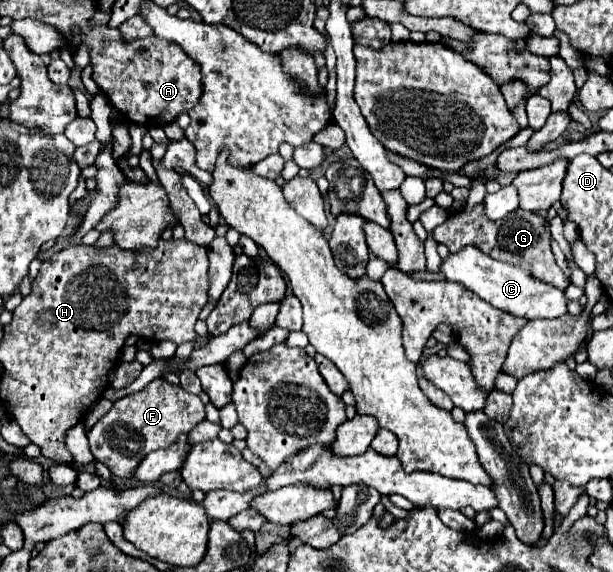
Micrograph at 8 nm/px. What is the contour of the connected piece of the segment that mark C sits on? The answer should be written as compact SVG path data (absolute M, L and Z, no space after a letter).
M464 246L456 254L450 254L442 262L440 272L446 276L446 280L466 286L470 292L478 294L482 300L514 316L524 316L528 320L534 320L534 318L558 318L566 314L568 300L564 298L562 290L536 280L532 274L526 274L526 270L522 268L516 268L486 256L476 246Z

